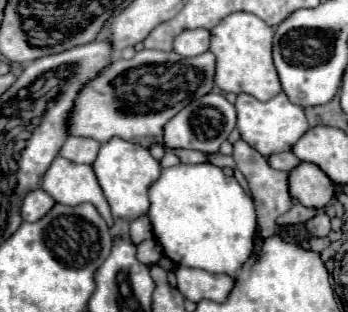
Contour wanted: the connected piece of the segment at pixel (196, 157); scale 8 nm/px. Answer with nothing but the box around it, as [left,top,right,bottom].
[175,150,209,164]

